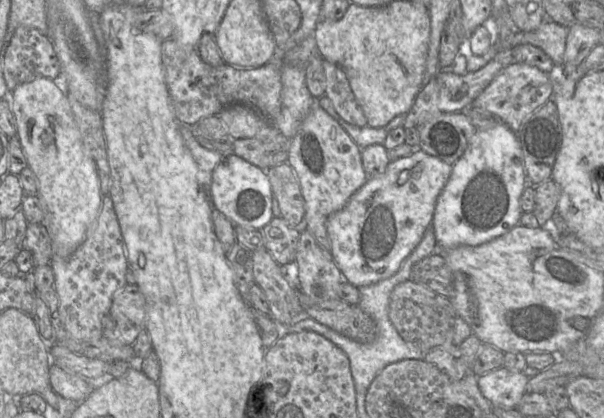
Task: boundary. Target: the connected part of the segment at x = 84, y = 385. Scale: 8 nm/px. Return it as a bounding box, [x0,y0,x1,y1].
[49,363,94,402]

